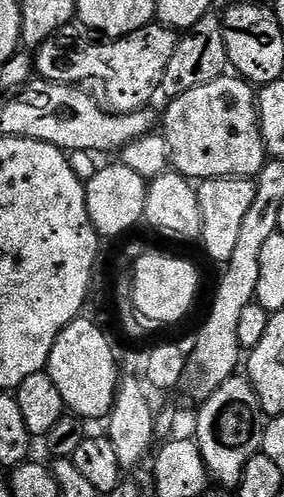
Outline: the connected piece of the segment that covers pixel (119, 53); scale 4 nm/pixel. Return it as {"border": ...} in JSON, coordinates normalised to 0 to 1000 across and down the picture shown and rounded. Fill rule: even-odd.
{"border":[[[535,48],[514,52],[511,56],[496,56],[482,64],[468,64],[454,72],[440,72],[437,76],[408,76],[401,80],[363,80],[352,82],[352,93],[342,87],[320,85],[310,93],[292,93],[282,101],[264,101],[250,109],[250,93],[236,85],[218,85],[218,74],[197,72],[162,85],[151,87],[148,93],[134,95],[120,103],[116,109],[116,133],[120,139],[130,143],[134,155],[148,159],[148,163],[169,169],[292,169],[278,165],[352,165],[363,171],[363,189],[377,195],[373,211],[387,215],[394,223],[408,229],[451,229],[454,225],[482,225],[486,221],[507,219],[521,211],[518,203],[528,201],[542,189],[556,191],[563,187],[567,175],[574,171],[574,155],[581,153],[581,135],[595,129],[595,121],[609,115],[609,105],[623,97],[623,89],[634,80],[634,70],[595,58],[588,52],[567,52],[556,48]]]}

